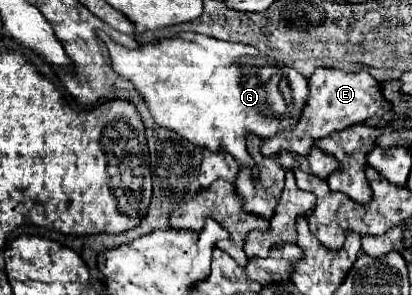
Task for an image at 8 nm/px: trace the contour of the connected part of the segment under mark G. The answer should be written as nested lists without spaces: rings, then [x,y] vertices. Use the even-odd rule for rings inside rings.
[[[98,32],[98,38],[110,52],[114,72],[136,86],[136,90],[144,96],[144,102],[148,104],[148,110],[158,126],[174,130],[180,138],[210,152],[230,154],[240,166],[248,166],[252,170],[254,182],[258,180],[258,166],[246,150],[246,136],[256,134],[260,138],[272,138],[278,132],[296,126],[300,120],[300,112],[304,110],[304,104],[308,100],[308,78],[304,74],[296,72],[290,66],[282,66],[268,54],[248,44],[234,44],[204,34],[182,32],[176,38],[166,38],[154,44],[140,46],[138,50],[128,50],[116,44],[104,32]]]

